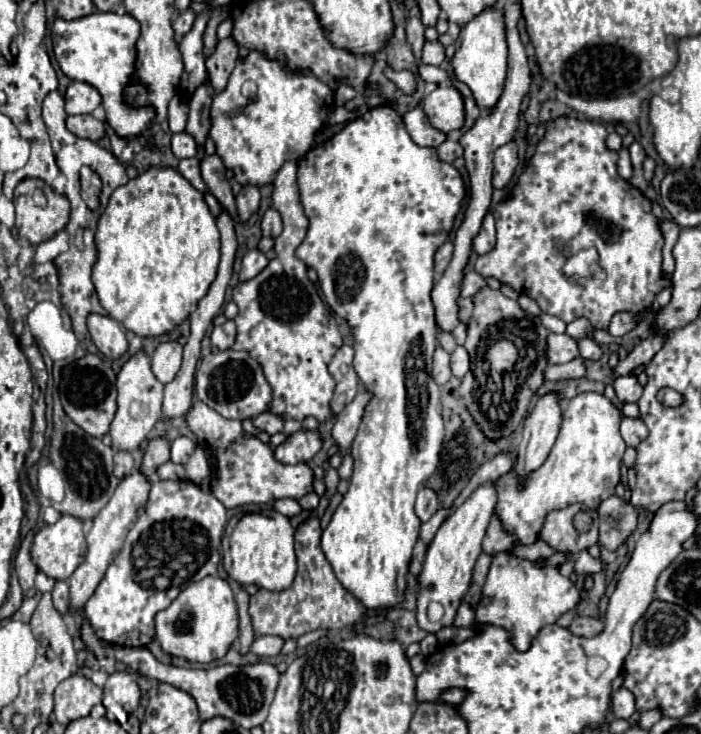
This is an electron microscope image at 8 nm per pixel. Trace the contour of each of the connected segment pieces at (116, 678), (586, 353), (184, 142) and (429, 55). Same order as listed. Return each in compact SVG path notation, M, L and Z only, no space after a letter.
M114 672L104 684L104 692L110 692L110 698L122 706L126 714L134 712L140 706L140 688L132 674L128 672Z
M582 338L578 340L578 348L580 348L580 356L584 360L600 360L602 358L602 348L596 340L592 338Z
M186 132L174 134L172 136L172 152L174 152L176 158L194 158L196 152L198 152L196 140Z
M426 42L424 50L422 50L422 62L424 64L432 64L432 66L440 66L444 62L444 48L440 42Z

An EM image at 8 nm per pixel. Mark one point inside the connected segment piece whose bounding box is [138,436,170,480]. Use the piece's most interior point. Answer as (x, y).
(157, 452)

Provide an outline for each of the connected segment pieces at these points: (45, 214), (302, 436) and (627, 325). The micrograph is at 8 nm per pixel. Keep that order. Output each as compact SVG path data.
M24 178L14 190L14 206L16 206L16 232L20 238L26 238L30 244L40 244L50 240L56 232L60 232L70 218L70 202L64 194L56 194L52 186L48 186L40 178Z
M298 430L274 450L274 456L284 464L298 464L312 460L320 448L322 436L318 430Z
M618 312L618 314L614 314L614 318L612 318L610 326L608 326L608 334L612 334L612 336L624 336L624 334L628 334L638 324L636 320L638 320L636 314L630 314L630 312Z

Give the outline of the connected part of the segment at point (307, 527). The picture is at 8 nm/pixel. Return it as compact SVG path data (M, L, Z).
M308 518L302 522L295 532L295 553L297 557L298 572L290 588L278 592L258 590L254 596L250 596L250 616L254 634L276 634L286 638L298 638L310 630L318 628L348 628L356 624L364 608L362 604L342 588L342 584L336 580L326 556L320 550L320 520Z

